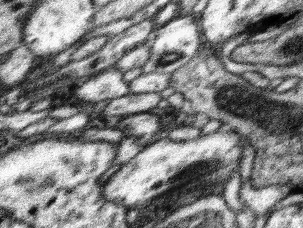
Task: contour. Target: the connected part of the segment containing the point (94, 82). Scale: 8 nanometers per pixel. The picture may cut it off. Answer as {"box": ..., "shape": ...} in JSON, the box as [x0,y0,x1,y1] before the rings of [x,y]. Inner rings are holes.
{"box":[74,68,129,104],"shape":[[[114,68],[94,74],[74,91],[76,100],[79,100],[80,104],[97,103],[100,100],[113,99],[128,93],[129,86],[123,79],[123,73]]]}

